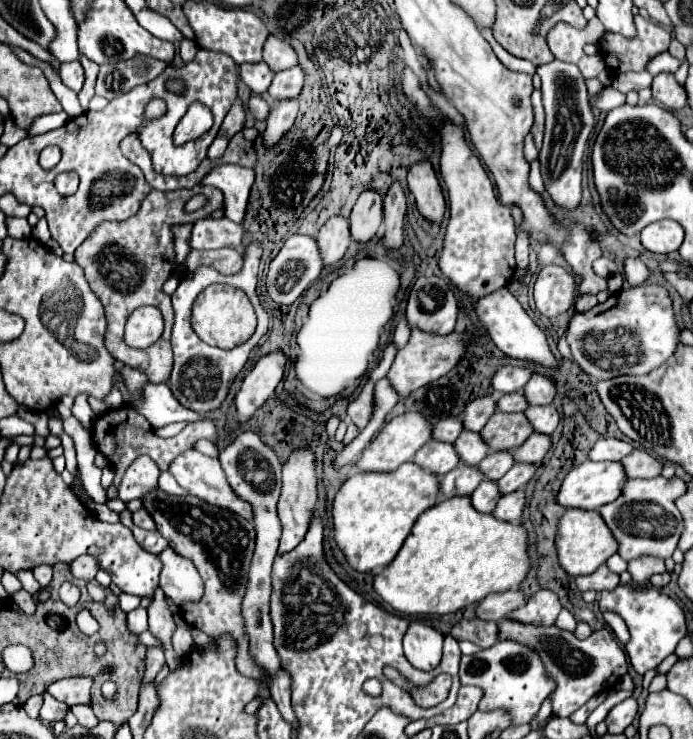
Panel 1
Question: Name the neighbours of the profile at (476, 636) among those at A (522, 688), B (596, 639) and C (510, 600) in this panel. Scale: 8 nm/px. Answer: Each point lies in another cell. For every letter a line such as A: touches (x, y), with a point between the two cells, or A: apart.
A: touches (489, 646)
B: touches (498, 631)
C: touches (485, 621)

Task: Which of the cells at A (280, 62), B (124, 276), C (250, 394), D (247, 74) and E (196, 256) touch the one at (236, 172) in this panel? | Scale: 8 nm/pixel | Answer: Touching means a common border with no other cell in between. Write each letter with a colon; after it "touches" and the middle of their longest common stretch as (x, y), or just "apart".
A: apart
B: touches (216, 188)
C: apart
D: apart
E: apart

